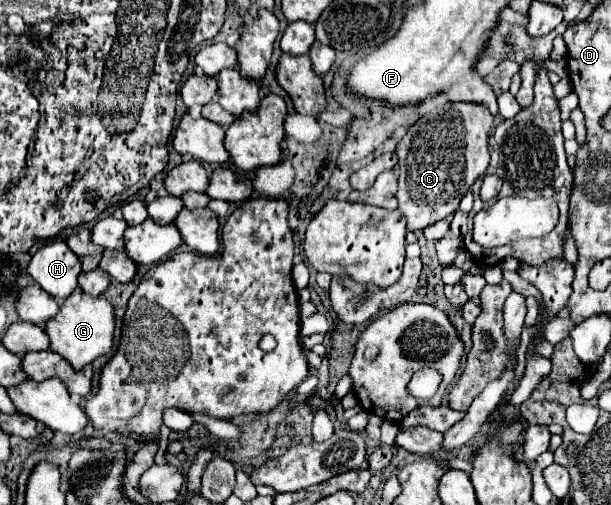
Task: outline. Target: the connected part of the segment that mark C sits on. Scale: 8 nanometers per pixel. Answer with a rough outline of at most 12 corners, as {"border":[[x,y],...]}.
{"border":[[446,102],[398,142],[398,210],[424,230],[488,168],[494,116]]}

